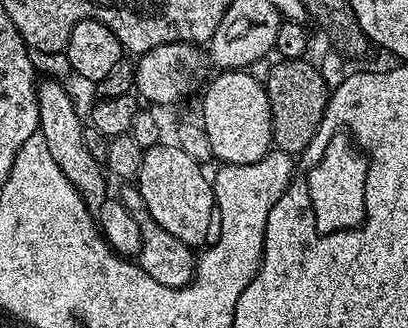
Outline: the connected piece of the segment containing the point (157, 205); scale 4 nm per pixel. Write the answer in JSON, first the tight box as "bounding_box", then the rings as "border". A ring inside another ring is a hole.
{"bounding_box":[136,141,220,249],"border":[[[159,141],[154,147],[145,148],[140,161],[140,173],[136,180],[138,196],[142,198],[142,205],[160,225],[160,229],[168,229],[172,237],[177,237],[179,241],[184,241],[192,249],[205,249],[218,240],[220,233],[220,217],[218,208],[214,202],[214,188],[208,175],[205,175],[203,164],[196,162],[184,149],[173,142]]]}

